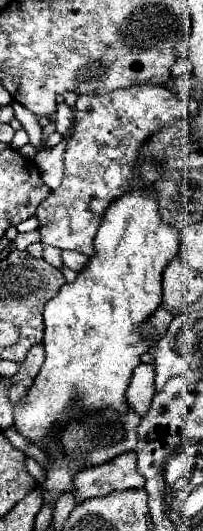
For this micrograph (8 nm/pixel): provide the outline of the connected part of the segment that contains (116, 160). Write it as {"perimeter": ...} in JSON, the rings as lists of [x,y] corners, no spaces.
{"perimeter":[[[143,84],[143,86],[115,90],[105,96],[87,96],[87,94],[79,96],[75,106],[75,132],[69,138],[63,154],[63,162],[65,162],[63,182],[57,190],[51,192],[47,202],[37,208],[37,220],[39,220],[37,230],[41,234],[41,242],[61,250],[77,250],[85,256],[95,256],[93,238],[99,230],[101,218],[109,208],[109,202],[117,200],[133,186],[133,178],[139,166],[137,162],[139,150],[143,150],[143,146],[151,140],[153,134],[179,120],[187,120],[187,102],[163,86]]]}

